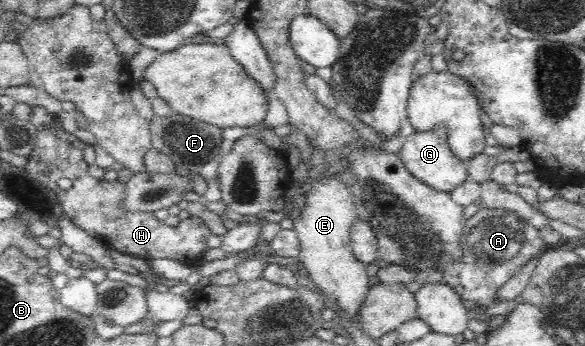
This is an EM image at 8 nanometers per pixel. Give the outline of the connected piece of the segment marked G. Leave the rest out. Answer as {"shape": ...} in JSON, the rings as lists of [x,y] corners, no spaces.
{"shape":[[[446,127],[416,132],[407,138],[398,155],[410,174],[424,184],[447,193],[468,179],[468,170],[470,170],[470,160],[466,161],[454,156],[448,140],[450,140],[450,131]]]}

